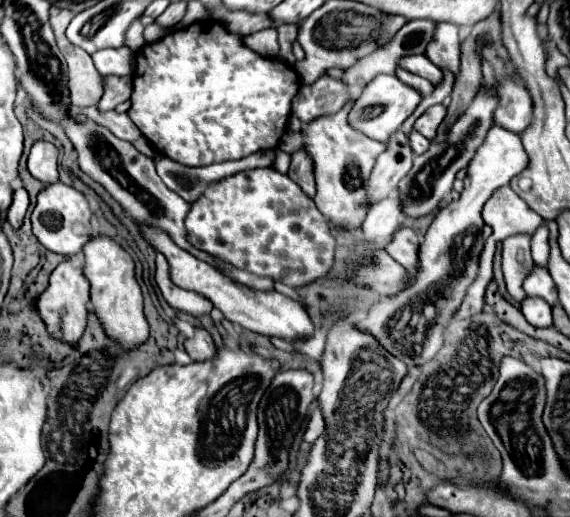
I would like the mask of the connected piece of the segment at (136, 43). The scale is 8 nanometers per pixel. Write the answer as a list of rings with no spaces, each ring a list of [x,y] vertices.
[[[141,16],[128,27],[128,31],[126,31],[126,35],[124,35],[124,47],[132,49],[134,53],[140,51],[146,44],[143,36],[145,27],[141,24],[140,18]]]

